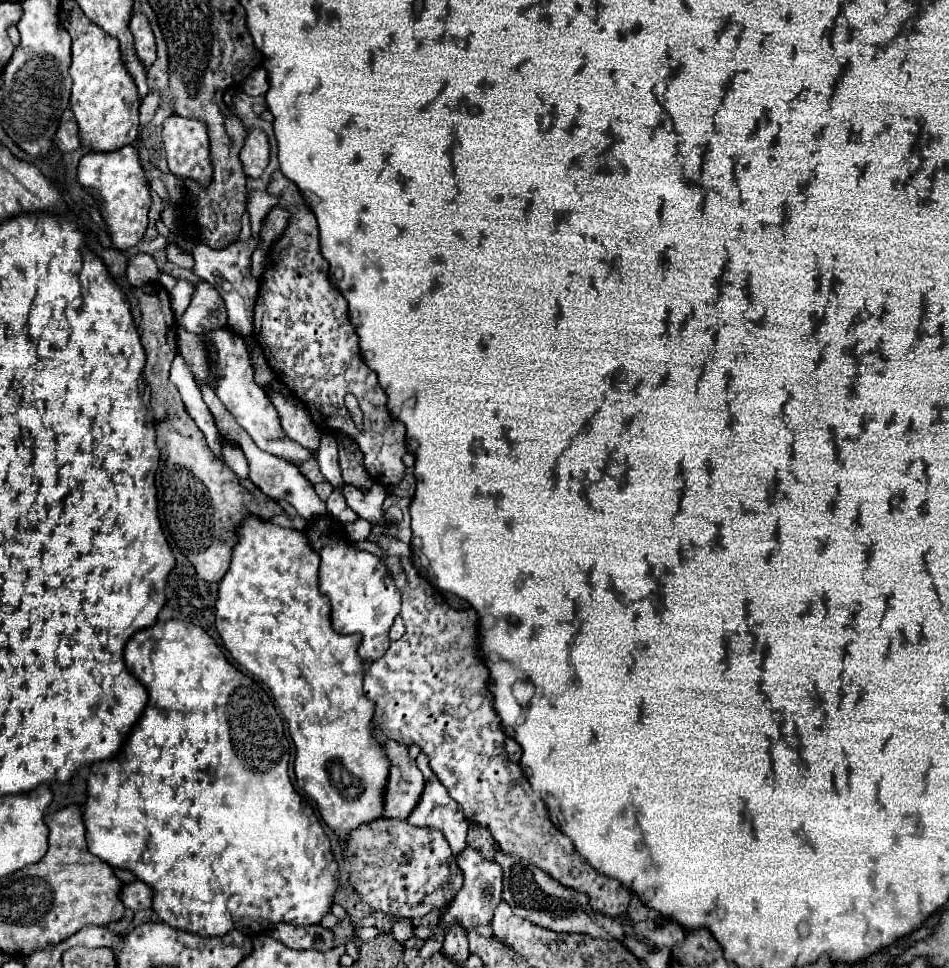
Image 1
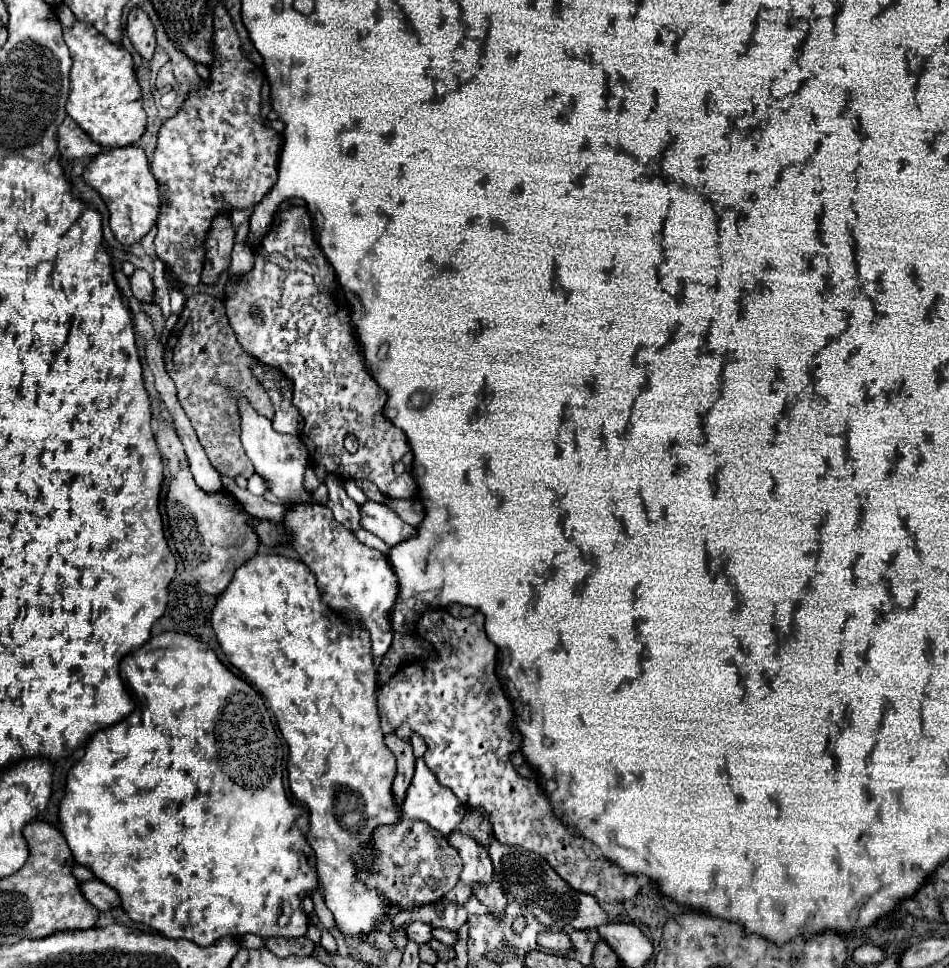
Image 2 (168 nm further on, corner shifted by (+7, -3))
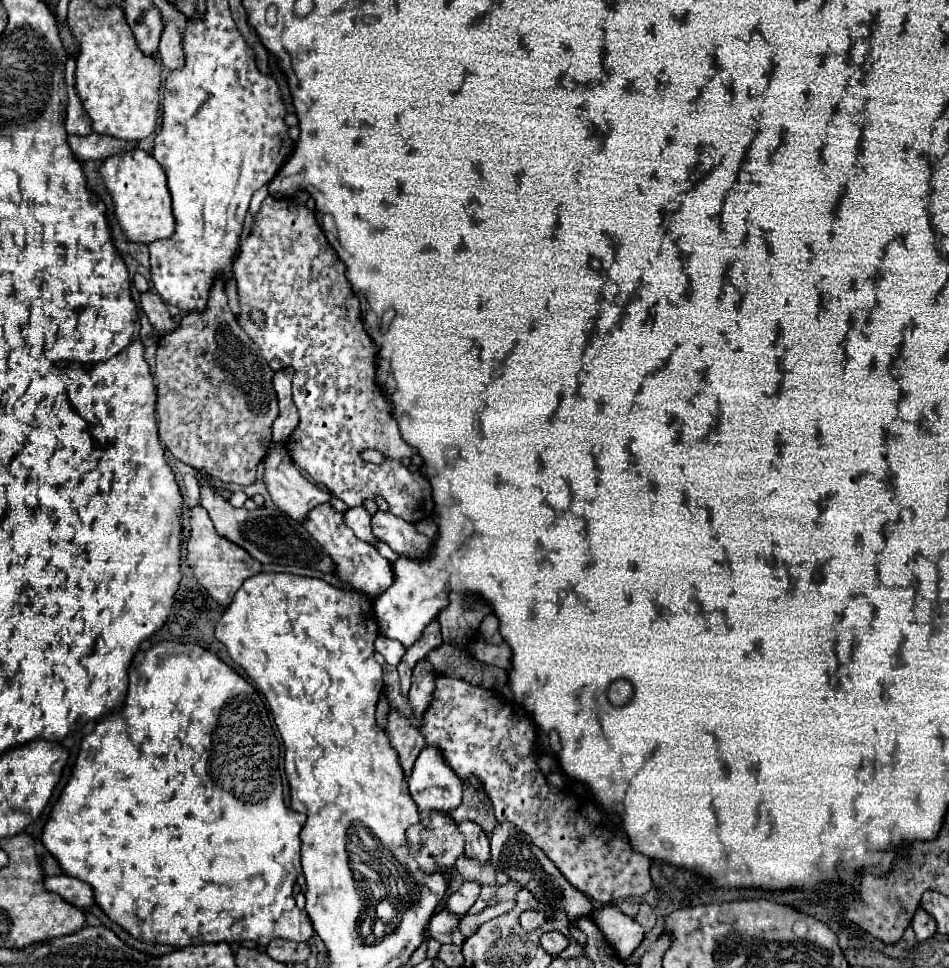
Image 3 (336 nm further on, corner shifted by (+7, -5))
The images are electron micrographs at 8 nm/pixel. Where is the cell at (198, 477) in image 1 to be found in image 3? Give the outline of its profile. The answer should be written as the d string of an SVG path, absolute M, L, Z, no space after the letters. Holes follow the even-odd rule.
M191 507L189 511L191 511L191 533L189 533L187 547L185 547L185 551L187 551L185 561L193 569L193 575L197 577L197 581L207 589L207 593L219 605L227 607L231 603L233 595L237 593L237 589L241 587L241 583L247 577L251 577L251 575L261 571L261 563L255 561L237 543L221 537L215 531L215 527L213 527L213 523L211 523L211 519L209 519L209 515L207 515L207 511L203 507Z

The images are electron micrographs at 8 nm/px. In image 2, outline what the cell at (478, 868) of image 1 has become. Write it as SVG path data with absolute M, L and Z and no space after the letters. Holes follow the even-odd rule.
M453 831L447 839L453 847L459 849L459 855L463 859L463 871L461 871L461 881L469 887L477 883L489 883L493 877L493 865L489 859L489 853L485 847L475 843L473 837L461 835L459 831Z

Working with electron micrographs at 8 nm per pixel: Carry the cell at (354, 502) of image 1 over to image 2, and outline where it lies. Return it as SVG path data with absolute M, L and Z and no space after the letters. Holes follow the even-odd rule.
M367 501L365 505L361 505L361 525L391 547L405 539L411 539L417 533L417 529L401 521L395 511L375 501Z

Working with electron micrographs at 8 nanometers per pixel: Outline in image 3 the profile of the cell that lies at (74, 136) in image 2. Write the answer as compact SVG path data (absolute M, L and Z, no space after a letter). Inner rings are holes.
M69 135L69 147L77 159L107 159L111 155L129 151L135 147L135 141L121 141L109 135Z

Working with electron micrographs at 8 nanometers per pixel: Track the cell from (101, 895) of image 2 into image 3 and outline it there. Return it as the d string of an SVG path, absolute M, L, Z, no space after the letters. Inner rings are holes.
M61 875L61 877L51 877L53 883L53 891L57 891L65 901L77 905L79 909L87 909L91 905L95 905L95 895L93 895L93 889L91 885L87 885L85 881L81 879L75 879L75 877L67 877L67 875Z

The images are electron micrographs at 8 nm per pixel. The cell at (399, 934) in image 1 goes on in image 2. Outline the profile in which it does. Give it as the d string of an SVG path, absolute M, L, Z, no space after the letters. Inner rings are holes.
M415 921L407 927L407 939L409 941L415 941L415 943L429 943L431 941L431 931L433 927L429 923L421 923L421 921Z

